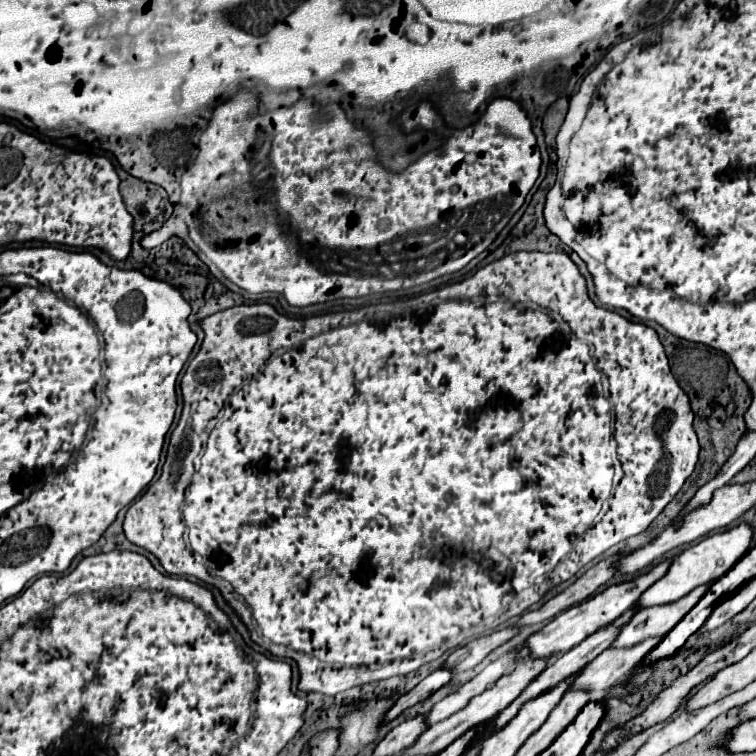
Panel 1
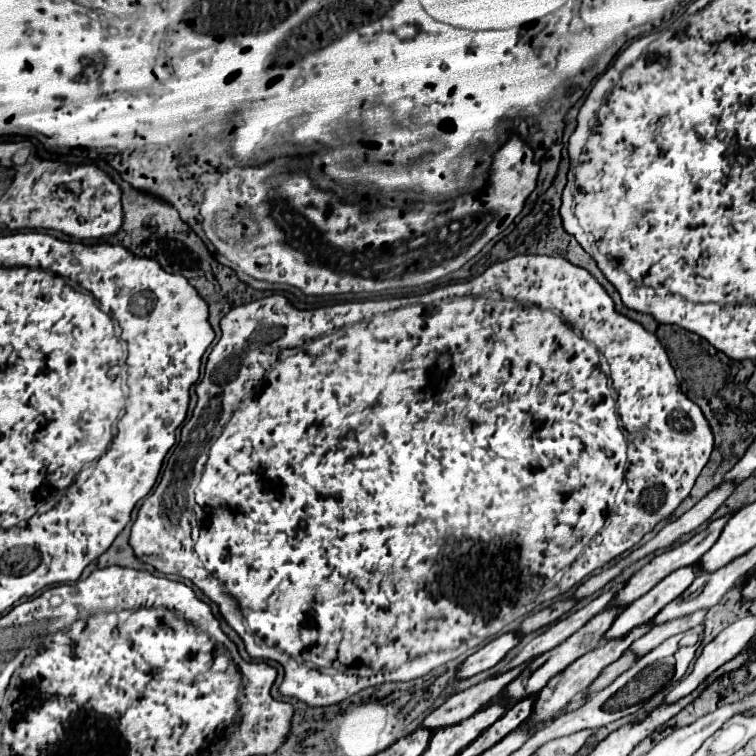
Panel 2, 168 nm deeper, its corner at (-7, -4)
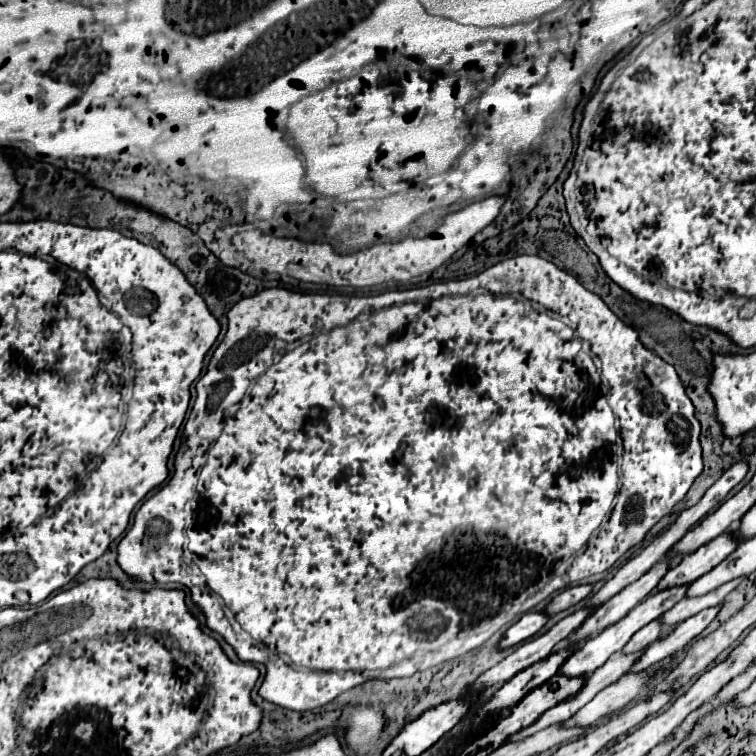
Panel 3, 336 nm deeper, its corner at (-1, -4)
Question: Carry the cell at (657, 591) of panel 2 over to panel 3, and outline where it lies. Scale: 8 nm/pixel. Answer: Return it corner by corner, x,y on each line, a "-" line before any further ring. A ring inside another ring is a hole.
730,532
718,536
710,544
700,546
696,552
688,554
678,564
674,564
672,570
668,572
668,576
664,576
660,580
660,584
654,588
654,592
662,592
662,590
668,590
674,586
692,584
694,580
698,580
700,576
710,572
714,566
718,566
736,546
738,546
738,542
732,538

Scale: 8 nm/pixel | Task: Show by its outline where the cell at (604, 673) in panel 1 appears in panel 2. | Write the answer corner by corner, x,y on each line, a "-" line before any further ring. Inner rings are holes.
700,610
700,612
694,612
690,616
684,616
684,618
678,618
678,620
670,620
666,624
660,624
660,626
654,626
648,634
644,634
642,638
638,638
630,650
640,656
644,656
646,652
650,652
652,648
656,648
658,644
662,644
666,638
674,636
674,634
680,634
680,632
686,632
690,628
694,628
696,624
702,624
704,622
704,616
706,616
708,610

